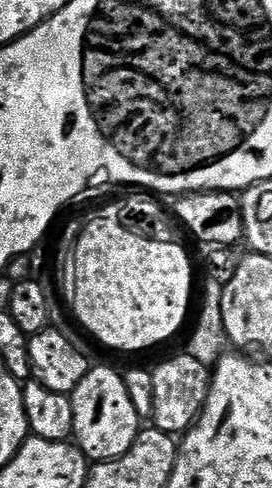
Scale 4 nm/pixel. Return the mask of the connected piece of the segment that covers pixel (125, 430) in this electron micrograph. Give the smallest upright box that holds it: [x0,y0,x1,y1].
[70,366,141,461]

